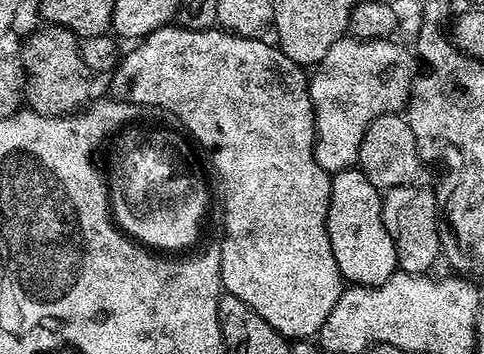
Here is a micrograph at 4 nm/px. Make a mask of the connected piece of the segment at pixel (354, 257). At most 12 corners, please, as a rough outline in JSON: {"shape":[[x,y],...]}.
{"shape":[[360,168],[329,183],[327,232],[346,283],[398,273],[382,195]]}

